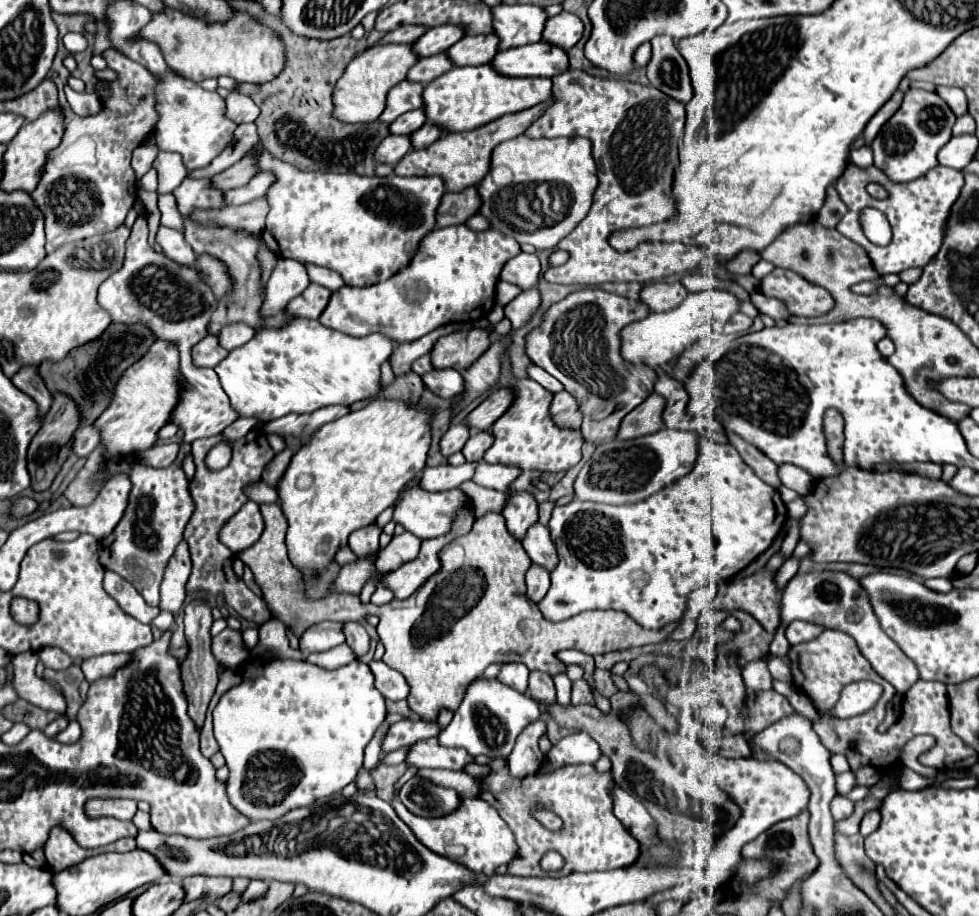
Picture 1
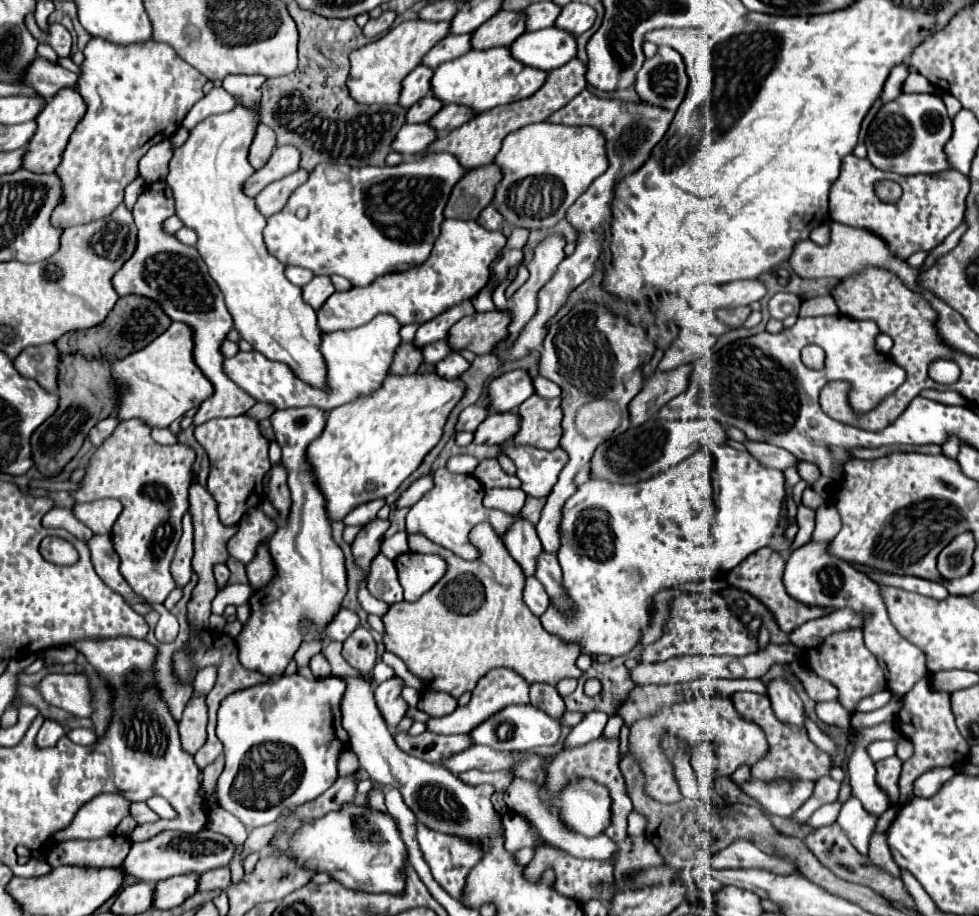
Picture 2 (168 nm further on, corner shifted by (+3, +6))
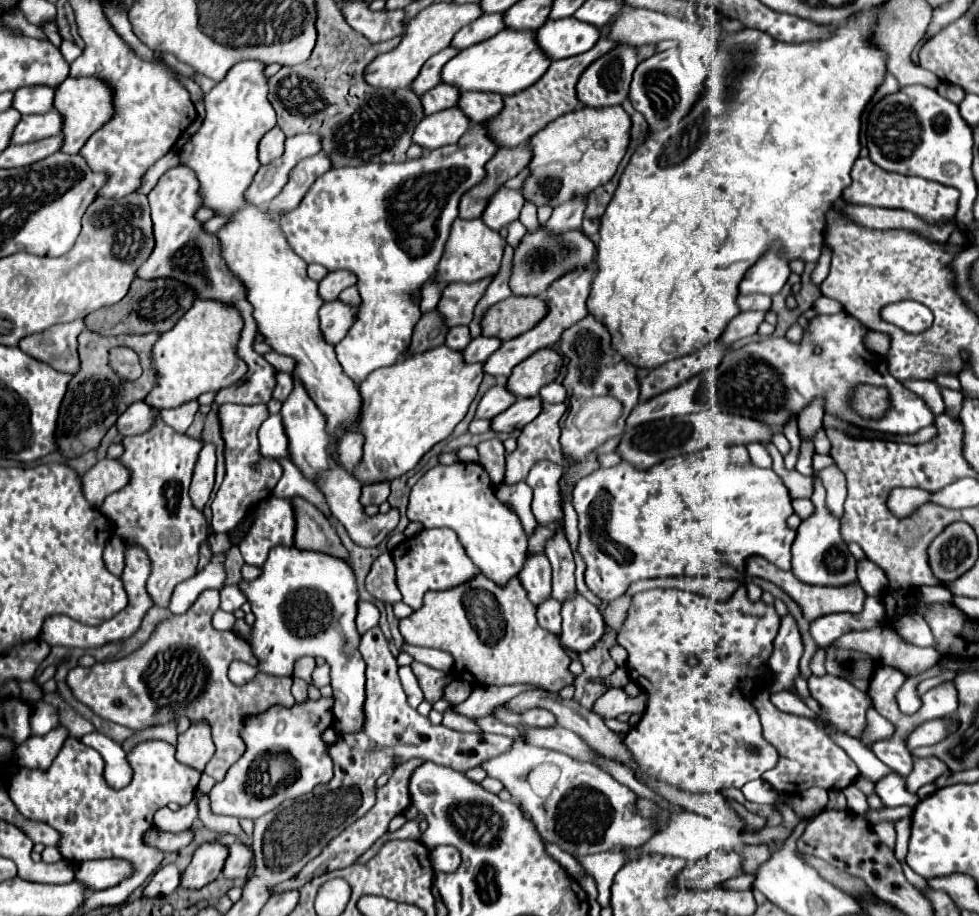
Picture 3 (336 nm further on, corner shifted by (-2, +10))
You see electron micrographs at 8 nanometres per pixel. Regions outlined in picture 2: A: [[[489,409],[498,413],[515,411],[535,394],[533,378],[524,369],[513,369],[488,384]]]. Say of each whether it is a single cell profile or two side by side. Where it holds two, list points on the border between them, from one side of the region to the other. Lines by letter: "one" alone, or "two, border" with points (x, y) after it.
A: one

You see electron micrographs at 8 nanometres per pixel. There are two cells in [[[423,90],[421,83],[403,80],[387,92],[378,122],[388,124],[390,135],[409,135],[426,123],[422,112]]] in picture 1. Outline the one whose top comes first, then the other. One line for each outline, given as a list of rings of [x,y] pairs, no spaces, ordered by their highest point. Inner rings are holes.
[[[406,80],[395,85],[387,92],[385,108],[381,115],[378,115],[378,122],[391,124],[401,114],[422,108],[423,90],[424,86],[421,83],[412,83]]]
[[[419,108],[401,114],[396,121],[388,124],[388,130],[390,135],[409,135],[421,128],[424,123],[426,123],[426,118],[422,108]]]

